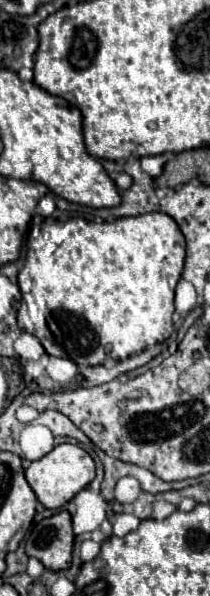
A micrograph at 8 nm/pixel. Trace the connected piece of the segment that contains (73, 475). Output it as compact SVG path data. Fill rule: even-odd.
M63 443L63 445L53 447L53 451L47 453L45 457L33 461L25 469L25 477L31 485L31 489L35 491L37 499L43 503L43 507L57 509L57 507L65 505L67 501L71 501L81 489L85 489L95 479L95 461L79 445Z

